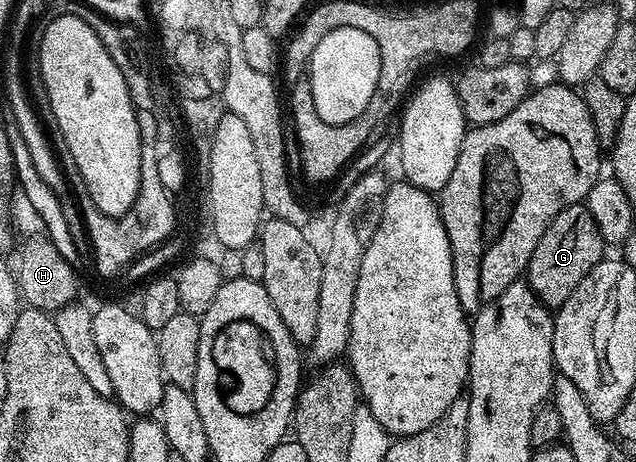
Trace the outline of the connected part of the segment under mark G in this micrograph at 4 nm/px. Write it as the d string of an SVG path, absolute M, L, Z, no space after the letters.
M586 205L570 206L557 212L557 216L553 216L549 228L545 228L545 236L541 236L541 240L537 240L537 248L533 248L533 256L525 271L525 281L544 306L558 308L565 304L565 300L569 300L569 296L573 296L577 284L581 284L581 280L585 280L585 276L589 276L591 269L598 262L603 261L604 257L603 237L597 224L593 224L593 216L589 216Z

